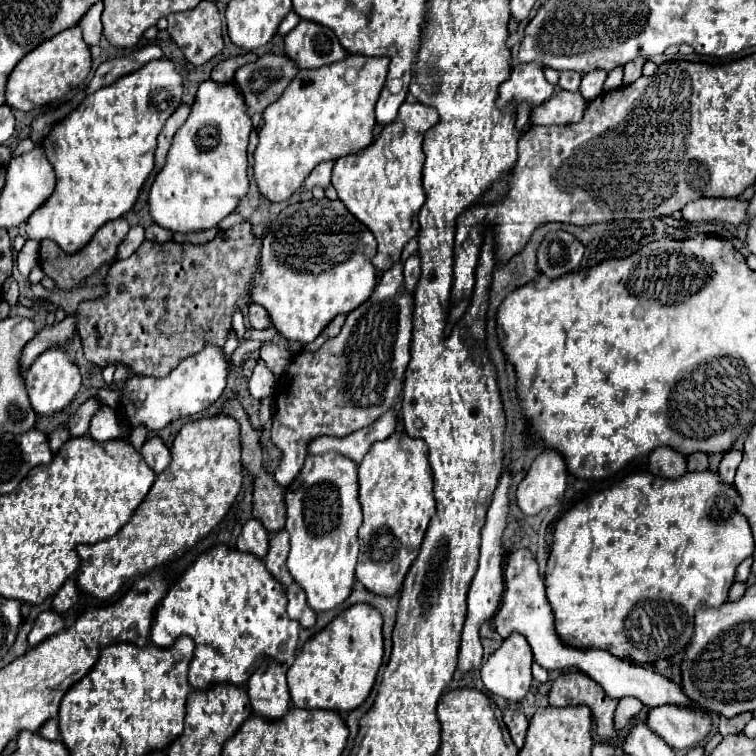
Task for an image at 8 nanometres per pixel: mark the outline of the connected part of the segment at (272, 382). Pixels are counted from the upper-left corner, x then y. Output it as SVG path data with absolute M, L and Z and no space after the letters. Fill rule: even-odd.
M258 360L256 368L254 368L254 374L252 374L252 378L248 382L250 382L250 394L256 400L272 396L276 386L278 386L278 378L268 370L264 360Z

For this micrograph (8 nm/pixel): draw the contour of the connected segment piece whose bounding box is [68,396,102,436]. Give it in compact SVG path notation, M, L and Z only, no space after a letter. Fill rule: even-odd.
M90 396L68 420L70 426L70 434L72 436L84 436L90 428L90 420L92 416L98 412L98 408L102 408L102 402L98 400L98 396Z

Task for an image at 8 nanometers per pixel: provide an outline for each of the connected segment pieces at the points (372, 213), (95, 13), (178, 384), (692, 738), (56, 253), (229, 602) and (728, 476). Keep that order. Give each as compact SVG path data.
M404 102L392 124L384 126L380 136L370 144L370 148L348 154L336 160L332 170L332 186L344 206L376 236L378 252L372 258L376 270L386 272L398 260L406 242L418 234L418 212L424 204L422 190L422 166L424 152L422 140L428 128L436 124L436 112L420 102Z
M102 2L94 4L94 8L90 8L90 12L86 12L86 16L82 16L82 20L78 24L84 32L84 42L88 46L100 44L100 38L102 38L102 20L100 20L102 10L104 10Z
M204 346L198 354L182 360L168 376L132 376L122 388L122 400L118 404L118 416L132 426L144 424L148 430L162 430L168 422L186 418L206 410L224 390L230 362L224 356L224 348Z
M658 706L648 712L648 728L672 748L692 748L710 732L710 716L702 708Z
M116 218L116 220L110 220L106 222L96 234L94 238L76 254L66 254L54 240L42 240L40 242L40 268L44 270L46 276L50 276L60 290L68 290L68 288L74 288L78 286L84 278L92 276L102 264L106 262L112 262L116 258L116 248L118 244L124 240L124 236L128 234L128 222L126 218Z
M220 544L202 552L168 588L166 596L160 600L156 608L150 640L154 646L168 648L178 636L184 634L192 636L196 648L188 670L188 682L194 688L208 688L218 682L244 686L244 682L250 678L248 672L254 670L264 656L270 656L288 666L292 664L298 648L300 624L298 620L292 620L288 616L286 606L288 606L286 590L274 576L270 576L270 572L264 566L264 560L260 560L250 552L238 552L236 548Z
M730 450L724 454L720 466L718 466L718 474L720 478L726 482L726 484L732 484L734 482L734 474L736 474L736 468L738 468L738 462L740 462L742 454L738 450Z

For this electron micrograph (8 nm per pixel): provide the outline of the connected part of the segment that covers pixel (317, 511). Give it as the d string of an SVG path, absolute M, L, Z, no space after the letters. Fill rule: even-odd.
M340 452L306 456L300 474L286 488L286 530L290 534L286 568L306 592L308 604L316 612L336 608L352 592L360 550L358 530L362 526L356 468L358 466Z

